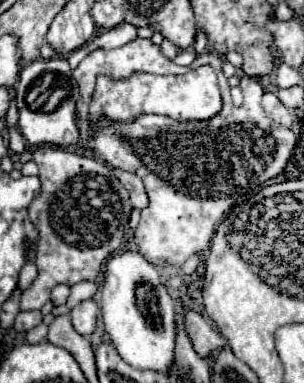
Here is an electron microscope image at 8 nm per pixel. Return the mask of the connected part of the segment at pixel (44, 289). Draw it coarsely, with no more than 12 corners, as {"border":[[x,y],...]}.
{"border":[[34,150],[42,192],[38,278],[50,288],[96,280],[122,246],[132,210],[104,162]]}

